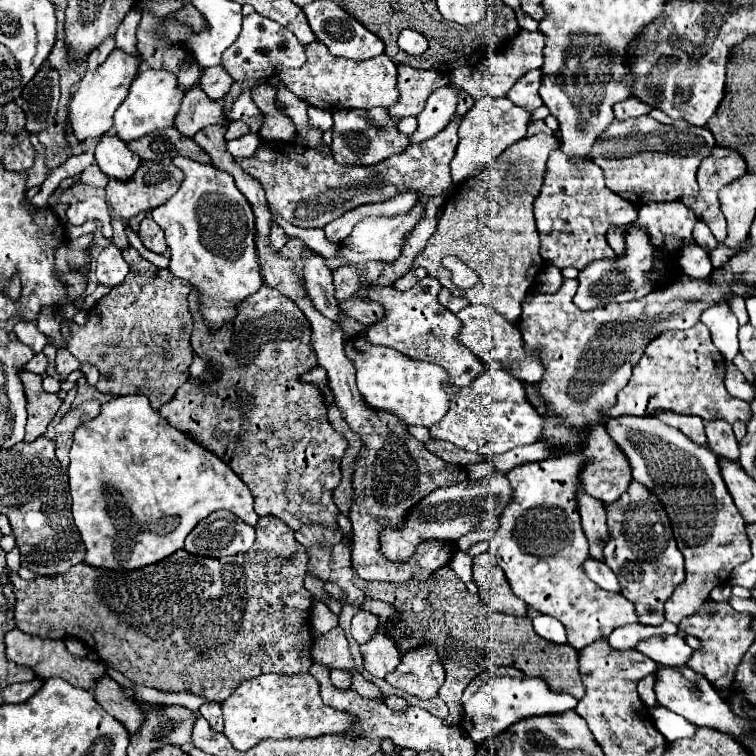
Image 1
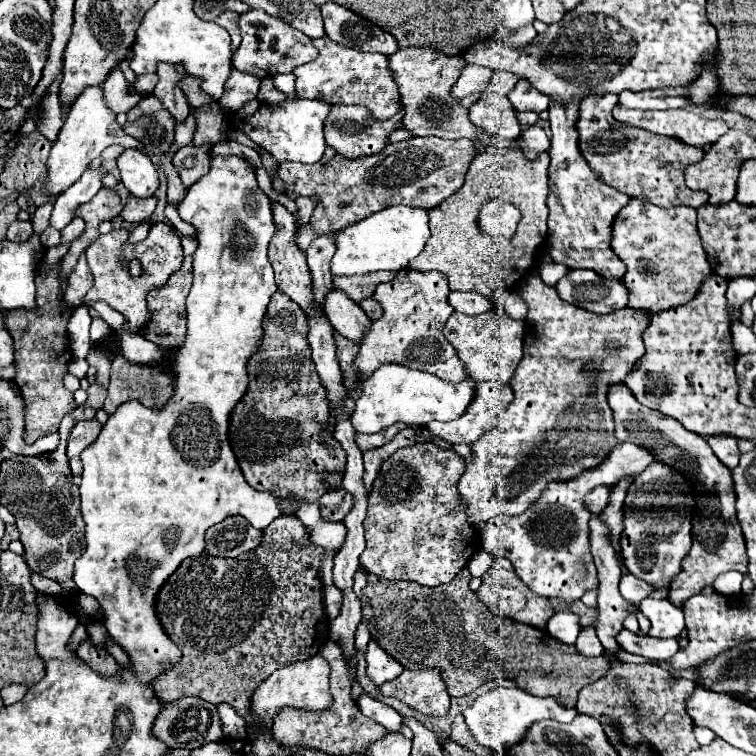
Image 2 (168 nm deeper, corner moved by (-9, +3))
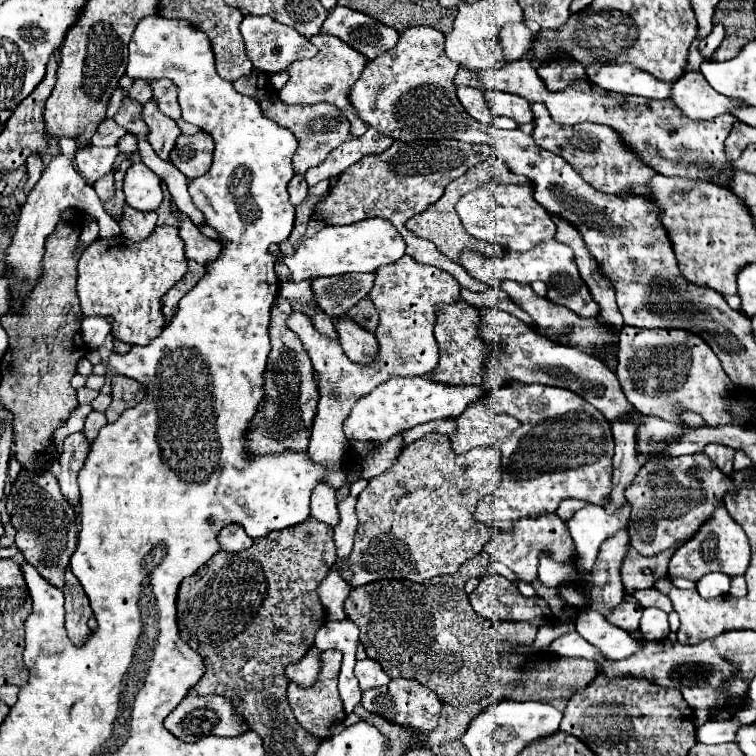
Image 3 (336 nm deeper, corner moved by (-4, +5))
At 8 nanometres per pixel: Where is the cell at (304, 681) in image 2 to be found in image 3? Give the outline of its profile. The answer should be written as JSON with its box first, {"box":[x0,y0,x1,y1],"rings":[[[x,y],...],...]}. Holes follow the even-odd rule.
{"box":[285,646,319,686],"rings":[[[313,646],[297,664],[289,664],[285,674],[291,682],[297,682],[299,686],[311,686],[319,674],[319,650]]]}

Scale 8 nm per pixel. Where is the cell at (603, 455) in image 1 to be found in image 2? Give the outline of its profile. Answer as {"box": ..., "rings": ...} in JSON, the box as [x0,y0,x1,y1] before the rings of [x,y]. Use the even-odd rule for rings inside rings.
{"box":[588,486,612,514],"rings":[[[598,486],[592,490],[592,494],[588,494],[588,506],[594,514],[600,514],[606,506],[608,506],[608,498],[610,498],[612,486]]]}

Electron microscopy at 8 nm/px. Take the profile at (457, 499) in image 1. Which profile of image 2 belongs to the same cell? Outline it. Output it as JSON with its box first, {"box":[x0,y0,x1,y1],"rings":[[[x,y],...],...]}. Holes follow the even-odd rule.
{"box":[458,274,650,522],"rings":[[[538,274],[522,278],[516,292],[528,306],[524,320],[524,358],[516,368],[516,376],[510,380],[514,402],[508,406],[508,418],[470,446],[476,458],[466,464],[466,472],[458,482],[458,494],[470,522],[486,522],[500,514],[522,514],[538,500],[550,480],[568,480],[598,466],[616,446],[612,408],[606,398],[608,386],[624,382],[628,372],[632,372],[644,356],[642,334],[650,324],[648,310],[622,308],[612,314],[592,314],[560,300],[556,290],[544,284]]]}

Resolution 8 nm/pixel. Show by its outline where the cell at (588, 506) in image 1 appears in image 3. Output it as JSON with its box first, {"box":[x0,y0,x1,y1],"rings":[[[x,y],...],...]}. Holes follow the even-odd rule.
{"box":[609,602,641,633],"rings":[[[623,602],[615,608],[615,612],[609,616],[609,622],[615,626],[625,628],[625,631],[633,633],[639,628],[641,618],[641,607],[633,602]]]}

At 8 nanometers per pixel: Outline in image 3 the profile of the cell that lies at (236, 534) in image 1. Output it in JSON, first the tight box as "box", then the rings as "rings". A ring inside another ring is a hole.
{"box":[219,524,253,552],"rings":[[[229,524],[219,532],[219,544],[221,544],[221,550],[241,552],[241,550],[247,550],[253,544],[253,540],[245,534],[243,526]]]}

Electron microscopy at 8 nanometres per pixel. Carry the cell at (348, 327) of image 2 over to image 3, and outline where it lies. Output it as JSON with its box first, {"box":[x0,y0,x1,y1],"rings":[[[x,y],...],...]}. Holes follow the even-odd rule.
{"box":[333,318,379,364],"rings":[[[333,318],[333,324],[339,334],[339,342],[343,346],[343,352],[347,354],[347,358],[351,362],[369,364],[371,360],[375,360],[379,344],[377,344],[375,336],[371,336],[371,332],[365,332],[361,326],[357,326],[351,320]]]}

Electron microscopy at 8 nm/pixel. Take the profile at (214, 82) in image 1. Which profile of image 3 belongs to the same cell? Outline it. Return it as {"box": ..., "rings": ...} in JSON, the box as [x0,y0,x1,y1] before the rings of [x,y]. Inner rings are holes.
{"box":[151,80,181,120],"rings":[[[151,80],[151,90],[153,90],[153,100],[157,100],[159,110],[173,118],[179,120],[181,118],[181,108],[177,102],[177,90],[175,84],[171,84],[171,80]]]}

